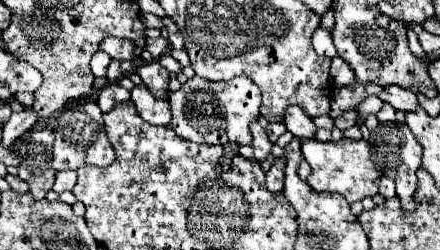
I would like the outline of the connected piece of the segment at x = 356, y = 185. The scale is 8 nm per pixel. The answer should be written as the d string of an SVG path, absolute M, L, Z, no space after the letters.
M306 139L302 143L302 155L306 163L312 167L312 175L308 177L308 185L316 191L334 191L340 193L348 203L360 201L364 197L372 197L378 193L376 179L384 173L376 169L370 157L370 143L364 139L340 139L340 141L318 141Z

